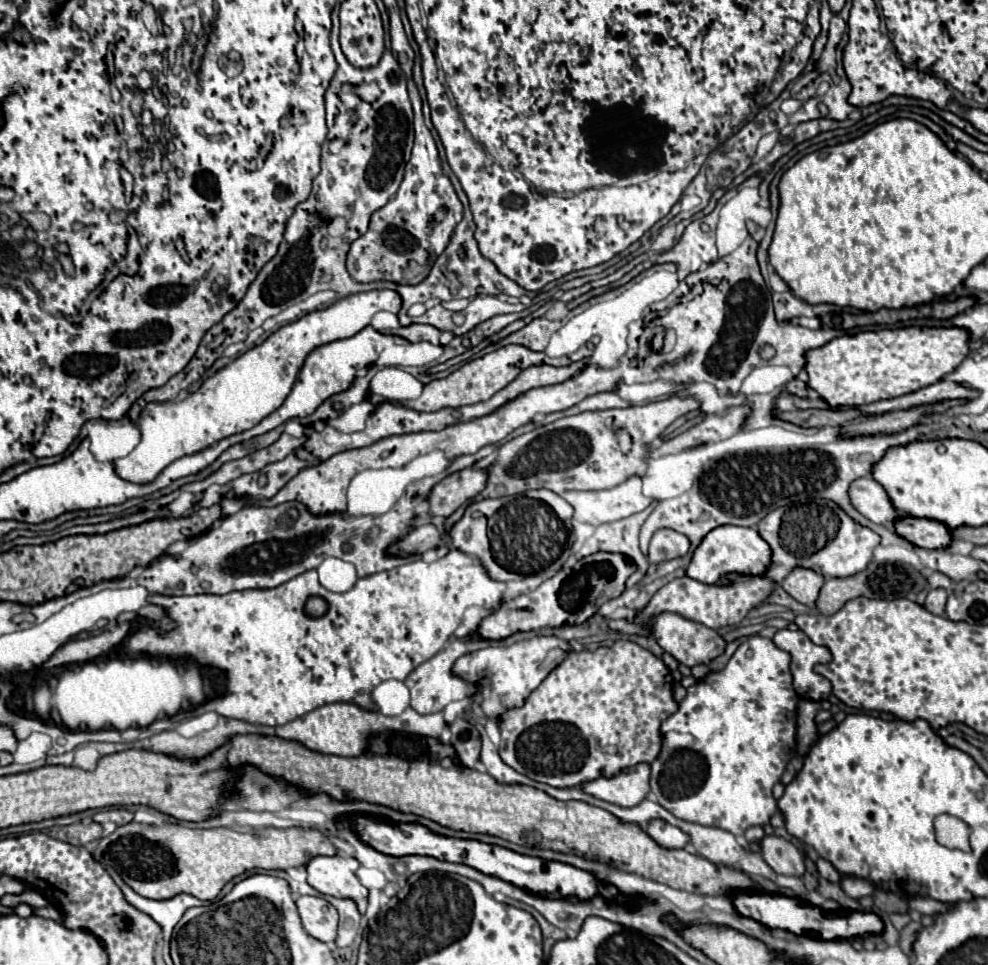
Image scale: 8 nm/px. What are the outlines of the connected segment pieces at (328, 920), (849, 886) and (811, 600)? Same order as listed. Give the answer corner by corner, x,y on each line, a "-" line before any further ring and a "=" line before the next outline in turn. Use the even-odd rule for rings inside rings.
302,895
296,899
304,929
318,941
332,943
338,929
338,913
324,897
=
844,877
840,883
842,883
844,893
852,899
860,899
860,897
874,893
874,885
866,879
860,879
860,877
=
802,567
794,569
782,583
786,593
790,593
796,601
804,603
810,609
816,609
816,601
822,585
824,585
824,577
820,573

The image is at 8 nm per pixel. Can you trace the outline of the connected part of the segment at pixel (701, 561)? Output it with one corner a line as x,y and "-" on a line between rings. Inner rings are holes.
722,525
704,537
700,547
692,555
686,575
690,579
696,579
708,585
730,585
730,579
728,579
730,573
764,577
766,569
770,569
770,561
772,561
772,549
770,545
766,545
766,541
762,541
758,531
748,529
748,527

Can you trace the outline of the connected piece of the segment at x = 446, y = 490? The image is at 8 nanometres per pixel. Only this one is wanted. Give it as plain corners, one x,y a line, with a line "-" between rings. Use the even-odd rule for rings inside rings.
462,469
448,475
428,495
428,515
430,517
450,517
462,503
476,497
486,487
486,469
472,471

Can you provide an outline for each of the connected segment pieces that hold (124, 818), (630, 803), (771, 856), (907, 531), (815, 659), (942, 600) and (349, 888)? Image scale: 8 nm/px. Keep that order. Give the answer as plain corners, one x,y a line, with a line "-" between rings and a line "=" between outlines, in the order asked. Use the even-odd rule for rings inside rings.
108,809
108,811
100,811
94,815
96,823
116,823
116,825
126,825
134,819
134,813
128,809
=
638,763
634,769
626,769
616,777
594,779
584,783
582,791
620,807
634,807
650,791
650,765
=
764,837
760,853
762,859
780,875
802,877
806,873
802,853
782,837
=
904,517
896,521
896,533
924,549
948,549
954,539
952,531
946,529
946,525
918,517
=
780,629
774,635
774,645
788,651
792,655
792,677
794,677
794,689
798,697
810,699
810,701
824,701
832,693
830,681
826,681
822,675
814,671
816,663
830,663
832,653
824,645
814,645
802,629
=
932,589
926,597
924,607
934,613
934,615
944,615
944,607
946,607
946,599
948,599
948,591
946,589
=
314,857
306,865
308,883
322,895
338,899
352,899
358,911
364,913
368,907
368,889
354,875
360,863
352,857

